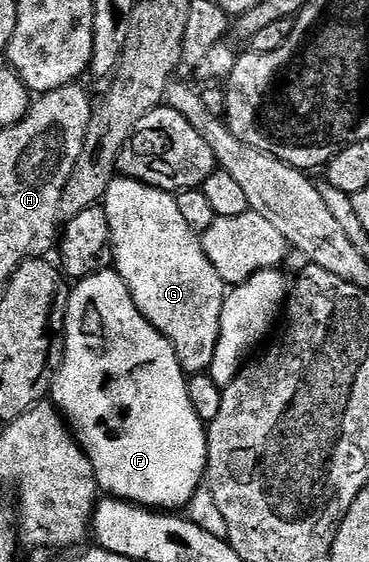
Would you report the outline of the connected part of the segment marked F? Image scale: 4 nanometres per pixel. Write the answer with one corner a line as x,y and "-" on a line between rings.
112,268
104,269
101,273
90,277
80,278
74,285
77,286
69,297
69,310
65,313
65,354
61,357
61,366
58,367
57,374
55,369
51,377
52,404
60,409
61,416
65,418
78,445
87,455
95,471
98,490
102,494
158,511
184,510
206,480
209,456
207,455
207,425
206,422
201,421
195,407
192,406
187,374
175,355
175,347
170,343
169,338
165,337
161,330
141,313
127,283

